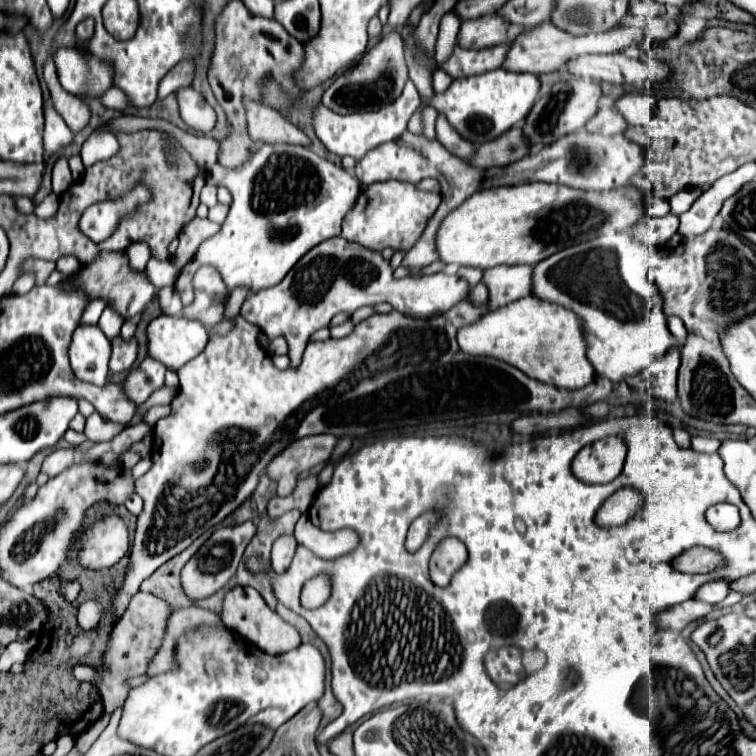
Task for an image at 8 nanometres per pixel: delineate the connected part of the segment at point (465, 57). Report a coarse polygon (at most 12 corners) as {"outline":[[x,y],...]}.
{"outline":[[455,43],[439,69],[453,79],[503,67],[509,43],[465,49]]}

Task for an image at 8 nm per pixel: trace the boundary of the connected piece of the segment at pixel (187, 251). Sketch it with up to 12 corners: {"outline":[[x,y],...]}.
{"outline":[[195,217],[179,235],[171,263],[185,265],[199,243],[219,231],[209,219]]}

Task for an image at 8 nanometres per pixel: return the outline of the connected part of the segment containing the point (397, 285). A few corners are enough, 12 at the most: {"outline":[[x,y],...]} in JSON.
{"outline":[[331,237],[241,315],[285,337],[297,367],[337,313],[385,301],[431,319],[469,283],[395,279],[381,253]]}

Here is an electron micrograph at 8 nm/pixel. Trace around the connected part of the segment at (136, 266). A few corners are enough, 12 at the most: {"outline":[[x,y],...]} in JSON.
{"outline":[[145,243],[127,247],[133,271],[143,271],[151,253]]}

